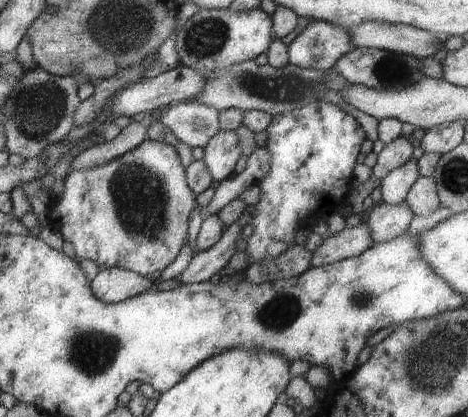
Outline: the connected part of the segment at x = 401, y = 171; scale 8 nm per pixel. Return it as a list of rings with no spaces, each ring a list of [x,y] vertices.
[[[413,158],[404,165],[389,171],[379,181],[381,200],[391,206],[404,202],[407,191],[418,176],[416,160]]]

